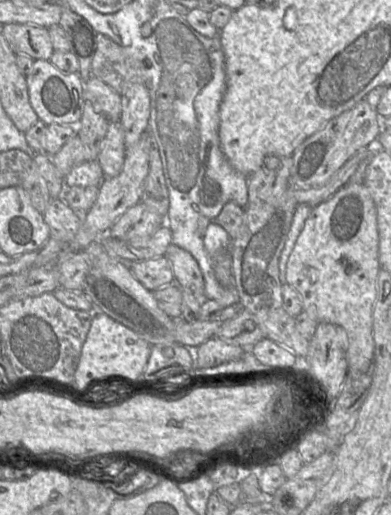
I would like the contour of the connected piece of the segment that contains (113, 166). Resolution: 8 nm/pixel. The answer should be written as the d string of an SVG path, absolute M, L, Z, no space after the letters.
M109 122L96 160L102 168L105 178L119 175L124 164L125 152L122 126L119 122Z

